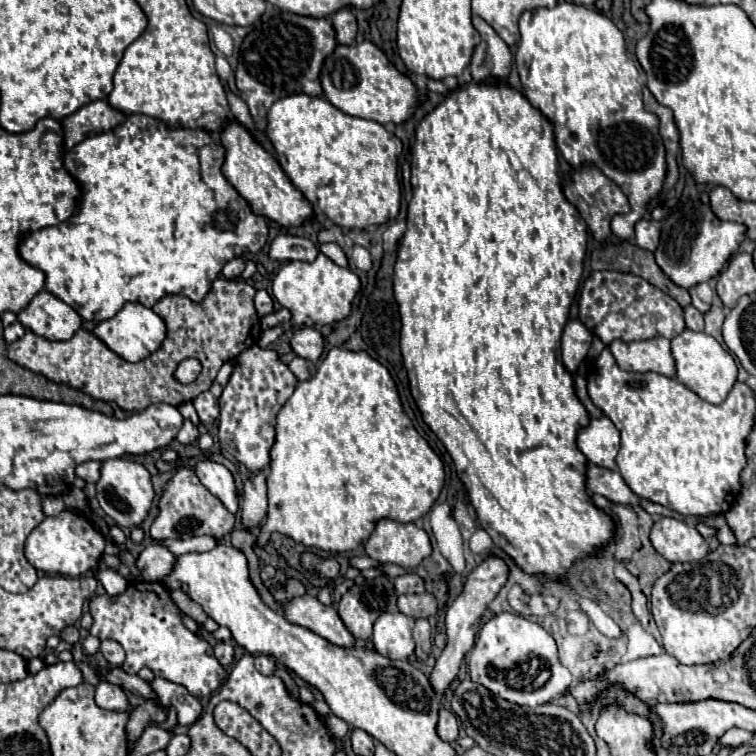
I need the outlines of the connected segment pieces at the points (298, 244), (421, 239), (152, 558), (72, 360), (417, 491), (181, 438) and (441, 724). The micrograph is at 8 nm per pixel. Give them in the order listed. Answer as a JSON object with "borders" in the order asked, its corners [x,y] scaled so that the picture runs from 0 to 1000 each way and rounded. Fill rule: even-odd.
{"borders":[[[[366,311],[356,324],[356,340],[366,345],[414,345],[419,335],[409,316],[393,311]]],[[[644,102],[636,110],[623,107],[615,115],[597,120],[586,136],[552,165],[544,205],[544,247],[546,261],[541,266],[538,306],[530,313],[520,361],[522,396],[530,414],[530,467],[541,496],[544,522],[560,549],[560,557],[586,583],[599,604],[604,628],[620,647],[620,660],[628,671],[634,694],[649,708],[652,718],[671,729],[694,758],[718,758],[731,766],[742,766],[763,739],[790,731],[803,721],[811,692],[795,681],[774,649],[774,628],[769,628],[769,623],[774,623],[776,607],[769,597],[763,597],[761,581],[763,565],[774,565],[774,560],[779,560],[779,549],[761,522],[755,496],[742,483],[742,440],[753,422],[750,417],[771,364],[776,298],[761,271],[755,271],[745,258],[731,163],[671,107],[657,102]]],[[[197,718],[179,739],[179,750],[192,769],[213,769],[229,753],[229,745],[231,734],[208,718]]],[[[298,366],[282,372],[282,382],[269,401],[255,401],[245,393],[221,390],[202,403],[202,411],[221,430],[221,446],[205,467],[184,480],[171,480],[160,475],[112,435],[104,435],[91,451],[62,451],[41,438],[33,438],[28,448],[12,456],[12,475],[28,485],[41,488],[44,493],[60,496],[65,504],[86,507],[97,515],[104,515],[123,528],[152,530],[165,544],[189,544],[208,530],[234,538],[239,533],[255,530],[263,520],[274,517],[300,475],[313,472],[319,464],[343,451],[345,422],[335,406],[335,393],[335,377]],[[247,472],[263,475],[269,491],[261,504],[239,509],[229,499],[229,488],[231,483],[237,483],[237,478]]],[[[438,459],[435,467],[427,472],[425,483],[419,485],[419,493],[411,501],[393,507],[390,520],[382,525],[382,530],[374,536],[374,541],[366,549],[366,565],[364,567],[366,567],[366,581],[364,581],[364,589],[358,594],[358,618],[356,618],[356,631],[353,631],[356,679],[353,679],[353,692],[345,697],[341,705],[340,722],[353,720],[361,702],[369,702],[369,705],[382,708],[390,716],[401,718],[403,724],[427,726],[433,731],[467,729],[478,716],[483,716],[493,705],[496,692],[501,687],[507,687],[507,684],[528,689],[528,692],[544,692],[544,689],[565,681],[565,676],[578,663],[578,657],[583,652],[583,644],[589,639],[586,612],[578,604],[578,599],[567,591],[567,586],[549,570],[544,554],[533,546],[525,512],[522,512],[522,507],[520,507],[520,501],[515,496],[512,485],[504,483],[499,475],[493,475],[483,464],[462,464],[462,462],[454,462],[454,459]]],[[[245,557],[237,575],[234,575],[234,583],[237,586],[258,586],[261,578],[263,578],[263,567],[253,557]]],[[[583,938],[581,940],[581,954],[578,954],[578,972],[591,980],[591,983],[599,983],[607,972],[607,959],[604,959],[604,951],[597,940],[591,938]]]]}

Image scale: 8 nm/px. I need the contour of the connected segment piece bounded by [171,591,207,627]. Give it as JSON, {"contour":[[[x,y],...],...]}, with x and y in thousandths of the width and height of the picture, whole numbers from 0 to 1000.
{"contour":[[[226,782],[226,792],[231,795],[231,800],[234,800],[242,811],[247,811],[250,816],[255,816],[263,829],[271,824],[271,819],[274,819],[271,808],[266,808],[266,803],[261,803],[261,798],[255,798],[242,782]]]}

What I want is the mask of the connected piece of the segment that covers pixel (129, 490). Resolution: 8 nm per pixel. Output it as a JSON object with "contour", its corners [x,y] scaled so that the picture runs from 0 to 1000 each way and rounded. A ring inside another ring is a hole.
{"contour":[[[142,607],[134,612],[134,631],[126,642],[128,647],[128,663],[134,673],[155,689],[160,697],[179,697],[187,694],[187,689],[197,681],[200,663],[205,657],[197,623],[179,610],[168,607]]]}

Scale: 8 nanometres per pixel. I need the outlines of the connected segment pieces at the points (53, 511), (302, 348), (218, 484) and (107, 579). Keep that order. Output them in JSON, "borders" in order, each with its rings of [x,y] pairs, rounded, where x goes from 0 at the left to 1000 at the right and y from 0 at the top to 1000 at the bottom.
{"borders":[[[[57,657],[54,673],[60,681],[78,681],[86,673],[86,668],[83,668],[81,657]]],[[[401,433],[388,440],[382,448],[382,456],[390,470],[406,475],[406,478],[419,478],[427,467],[427,446],[419,435],[414,433]]],[[[263,610],[258,615],[258,623],[261,623],[261,631],[263,636],[282,652],[287,655],[298,671],[306,676],[306,679],[313,679],[313,644],[311,644],[311,634],[306,628],[306,623],[292,615],[292,612],[282,612],[282,610]]],[[[147,753],[131,755],[128,763],[131,763],[131,769],[136,771],[136,776],[139,776],[139,782],[142,782],[144,787],[160,787],[160,784],[165,784],[165,779],[168,779],[168,774],[171,774],[163,761],[157,761],[157,758],[147,755]]]]}

